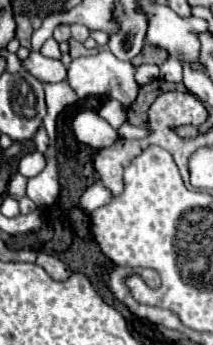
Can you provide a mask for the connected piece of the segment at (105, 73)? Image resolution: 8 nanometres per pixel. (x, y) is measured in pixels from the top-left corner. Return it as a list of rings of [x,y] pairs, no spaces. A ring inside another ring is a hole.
[[[101,50],[93,56],[87,58],[75,58],[69,66],[69,74],[67,74],[67,82],[71,84],[71,88],[77,92],[79,98],[87,98],[87,96],[109,96],[117,102],[121,102],[125,108],[129,108],[139,90],[141,84],[133,78],[135,76],[135,66],[131,62],[123,62],[117,60],[109,50]]]

